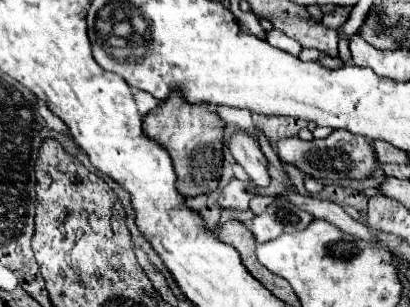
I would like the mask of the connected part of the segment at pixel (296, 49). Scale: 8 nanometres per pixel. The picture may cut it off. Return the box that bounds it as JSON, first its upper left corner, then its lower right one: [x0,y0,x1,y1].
[266,28,302,56]

